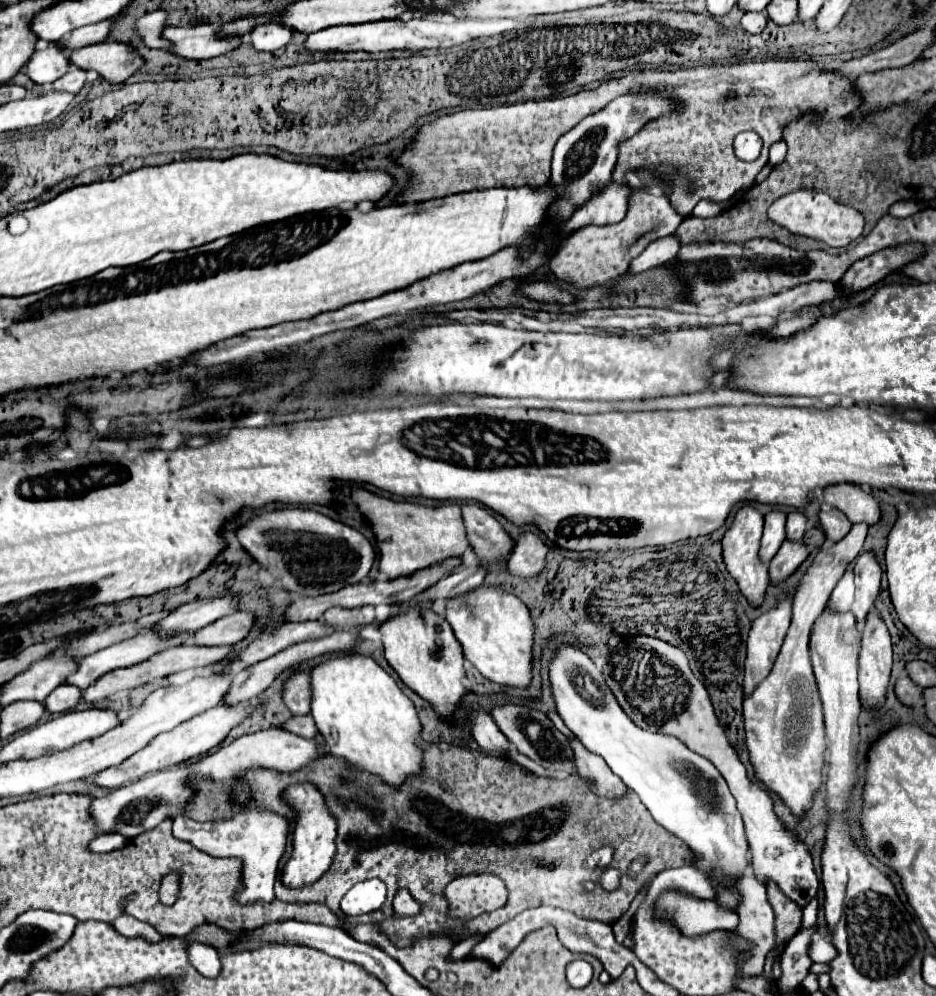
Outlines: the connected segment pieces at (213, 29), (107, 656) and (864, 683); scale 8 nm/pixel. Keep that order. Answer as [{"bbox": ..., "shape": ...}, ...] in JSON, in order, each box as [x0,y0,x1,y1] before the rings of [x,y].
[{"bbox":[162,24,240,60],"shape":[[[212,24],[184,26],[184,28],[166,26],[162,38],[172,44],[168,52],[186,60],[214,58],[232,52],[234,48],[240,46],[240,38],[218,38],[218,26]]]},{"bbox":[64,632,170,690],"shape":[[[144,632],[130,640],[122,640],[118,644],[112,644],[104,650],[98,650],[78,662],[78,670],[66,678],[64,684],[78,686],[80,690],[86,690],[90,684],[94,684],[102,674],[126,668],[136,662],[144,662],[148,656],[164,650],[170,646],[170,638],[160,640],[156,634]]]},{"bbox":[860,612,892,706],"shape":[[[870,612],[864,622],[862,648],[860,648],[860,698],[864,706],[880,706],[886,696],[886,686],[892,668],[892,644],[884,620]]]}]

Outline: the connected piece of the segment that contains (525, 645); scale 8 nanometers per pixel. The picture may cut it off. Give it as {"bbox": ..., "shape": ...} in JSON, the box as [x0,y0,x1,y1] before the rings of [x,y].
{"bbox":[446,586,534,688],"shape":[[[480,586],[472,592],[450,598],[446,606],[446,620],[452,626],[466,660],[472,662],[482,676],[498,684],[512,684],[520,688],[530,684],[534,624],[520,598],[506,592],[502,586]]]}

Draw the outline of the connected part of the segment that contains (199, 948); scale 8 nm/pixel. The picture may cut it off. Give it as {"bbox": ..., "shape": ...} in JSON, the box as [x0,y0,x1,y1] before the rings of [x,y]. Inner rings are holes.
{"bbox":[188,942,220,978],"shape":[[[190,942],[188,956],[190,956],[192,966],[202,976],[216,978],[220,974],[220,958],[218,958],[218,952],[212,946],[206,946],[206,944],[200,944],[200,942],[196,942],[196,944]]]}

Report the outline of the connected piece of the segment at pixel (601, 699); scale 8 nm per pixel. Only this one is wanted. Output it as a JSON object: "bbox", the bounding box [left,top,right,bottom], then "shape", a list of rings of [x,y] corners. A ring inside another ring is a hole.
{"bbox":[548,644,750,910],"shape":[[[576,644],[558,646],[554,658],[548,662],[548,678],[556,712],[572,734],[590,752],[606,760],[610,770],[640,796],[660,826],[686,842],[694,852],[696,868],[716,868],[716,902],[728,910],[736,910],[740,894],[734,890],[734,884],[736,876],[748,868],[750,848],[744,836],[742,816],[722,774],[706,758],[682,746],[678,738],[638,728],[618,706],[600,670]]]}

